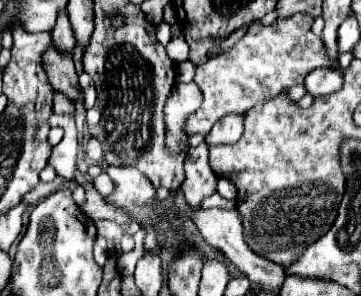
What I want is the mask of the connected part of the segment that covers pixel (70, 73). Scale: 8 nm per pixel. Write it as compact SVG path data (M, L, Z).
M51 43L51 47L43 53L43 67L53 89L65 93L71 101L77 101L83 97L71 53L59 51L55 43Z

